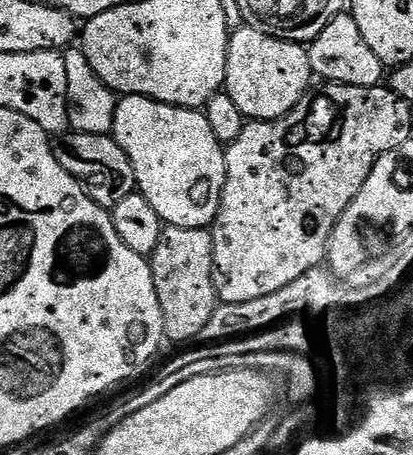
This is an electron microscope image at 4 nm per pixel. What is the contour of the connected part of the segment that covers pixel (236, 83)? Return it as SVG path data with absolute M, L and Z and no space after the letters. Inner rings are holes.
M249 27L235 29L230 33L230 45L226 49L226 84L224 92L240 107L240 111L251 121L275 121L311 88L309 52L297 41L276 39Z

